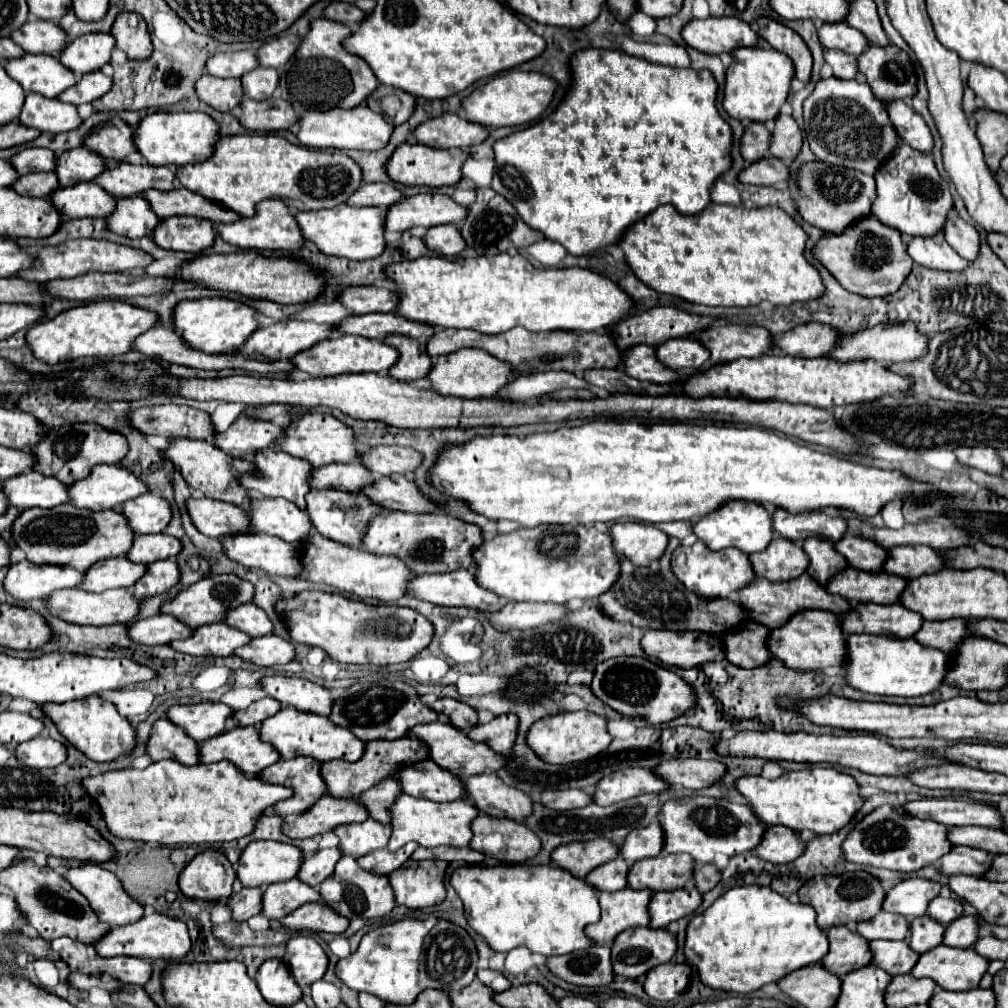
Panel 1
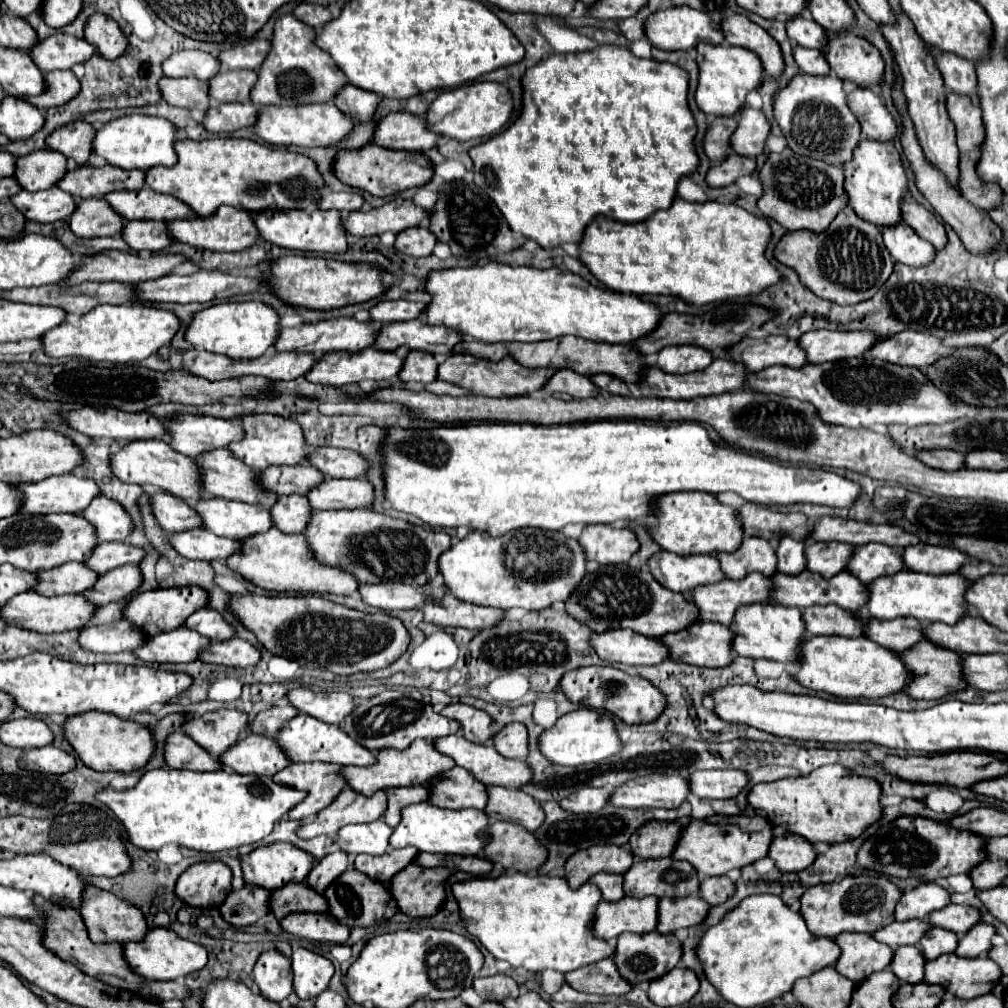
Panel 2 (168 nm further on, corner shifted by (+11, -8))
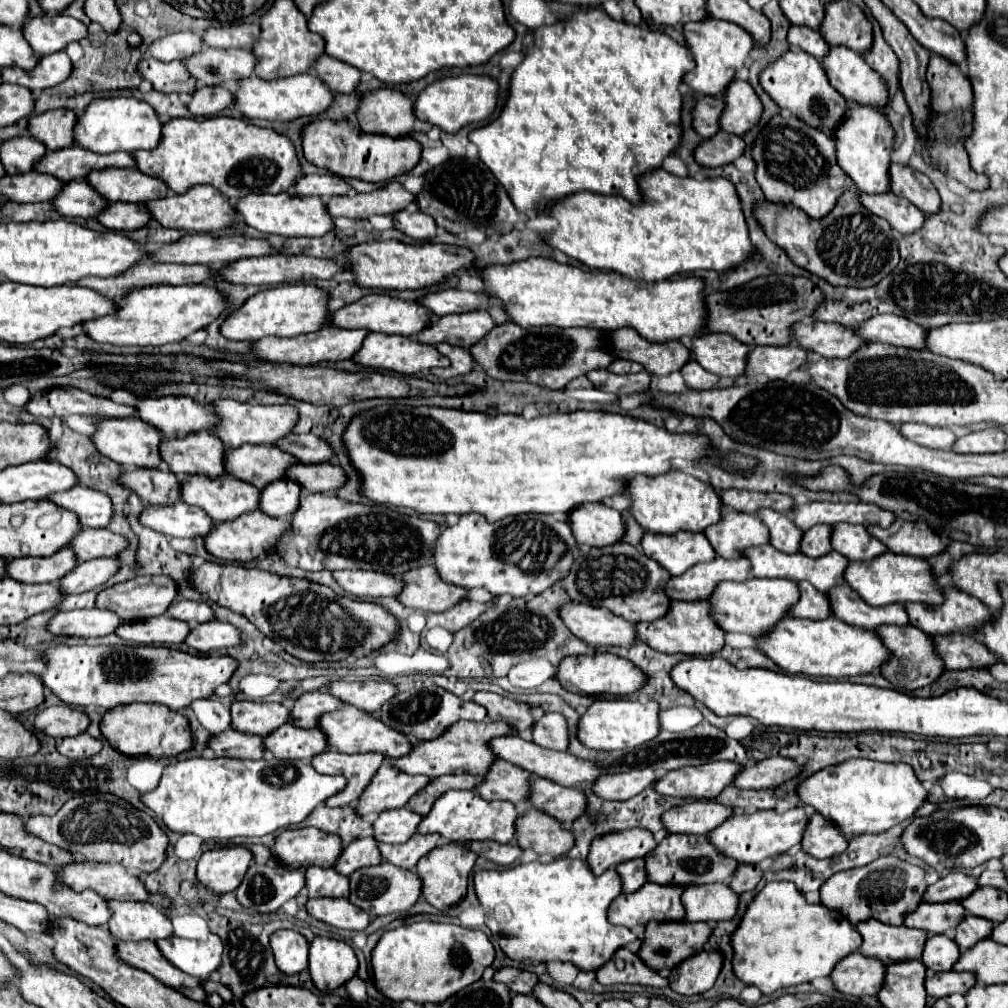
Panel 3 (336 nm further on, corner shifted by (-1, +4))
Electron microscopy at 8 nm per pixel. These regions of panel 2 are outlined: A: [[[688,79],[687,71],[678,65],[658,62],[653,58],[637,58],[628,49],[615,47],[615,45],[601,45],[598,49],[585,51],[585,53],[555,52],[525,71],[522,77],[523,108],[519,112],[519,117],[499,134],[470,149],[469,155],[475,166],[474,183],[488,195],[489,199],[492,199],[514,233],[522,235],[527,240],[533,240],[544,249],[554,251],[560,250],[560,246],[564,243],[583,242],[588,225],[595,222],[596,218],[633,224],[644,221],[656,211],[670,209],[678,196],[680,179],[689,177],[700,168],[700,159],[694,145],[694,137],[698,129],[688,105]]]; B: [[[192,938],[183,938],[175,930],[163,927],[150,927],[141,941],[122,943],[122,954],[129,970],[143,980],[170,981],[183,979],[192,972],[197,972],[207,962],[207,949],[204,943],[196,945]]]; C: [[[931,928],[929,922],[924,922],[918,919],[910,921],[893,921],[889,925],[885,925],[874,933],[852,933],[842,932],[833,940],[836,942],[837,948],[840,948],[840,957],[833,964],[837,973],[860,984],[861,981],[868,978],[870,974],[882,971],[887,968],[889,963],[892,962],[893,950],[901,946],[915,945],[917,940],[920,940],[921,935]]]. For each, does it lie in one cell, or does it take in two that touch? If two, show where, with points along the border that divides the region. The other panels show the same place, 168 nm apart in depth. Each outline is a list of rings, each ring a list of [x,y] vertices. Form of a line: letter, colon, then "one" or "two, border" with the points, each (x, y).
A: one
B: one
C: two, border (871, 934), (875, 940), (883, 942), (893, 949)

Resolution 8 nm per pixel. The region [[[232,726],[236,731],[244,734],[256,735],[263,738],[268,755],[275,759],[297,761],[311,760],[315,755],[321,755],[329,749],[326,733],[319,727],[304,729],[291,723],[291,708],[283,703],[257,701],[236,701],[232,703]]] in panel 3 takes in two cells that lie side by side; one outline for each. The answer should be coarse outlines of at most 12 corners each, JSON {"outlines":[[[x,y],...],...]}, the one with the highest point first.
{"outlines":[[[232,703],[232,726],[268,737],[291,722],[283,703]],[[291,722],[263,738],[268,755],[311,760],[329,749],[322,729]]]}

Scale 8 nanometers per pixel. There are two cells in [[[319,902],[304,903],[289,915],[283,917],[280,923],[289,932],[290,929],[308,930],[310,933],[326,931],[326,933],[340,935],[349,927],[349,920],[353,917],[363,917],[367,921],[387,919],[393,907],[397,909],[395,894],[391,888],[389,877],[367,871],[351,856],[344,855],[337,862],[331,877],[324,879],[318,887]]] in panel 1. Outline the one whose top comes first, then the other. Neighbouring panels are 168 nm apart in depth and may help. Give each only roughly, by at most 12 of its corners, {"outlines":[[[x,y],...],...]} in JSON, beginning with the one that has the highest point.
{"outlines":[[[347,855],[318,890],[346,919],[387,919],[389,877]],[[325,902],[304,903],[280,923],[340,935],[349,920]]]}

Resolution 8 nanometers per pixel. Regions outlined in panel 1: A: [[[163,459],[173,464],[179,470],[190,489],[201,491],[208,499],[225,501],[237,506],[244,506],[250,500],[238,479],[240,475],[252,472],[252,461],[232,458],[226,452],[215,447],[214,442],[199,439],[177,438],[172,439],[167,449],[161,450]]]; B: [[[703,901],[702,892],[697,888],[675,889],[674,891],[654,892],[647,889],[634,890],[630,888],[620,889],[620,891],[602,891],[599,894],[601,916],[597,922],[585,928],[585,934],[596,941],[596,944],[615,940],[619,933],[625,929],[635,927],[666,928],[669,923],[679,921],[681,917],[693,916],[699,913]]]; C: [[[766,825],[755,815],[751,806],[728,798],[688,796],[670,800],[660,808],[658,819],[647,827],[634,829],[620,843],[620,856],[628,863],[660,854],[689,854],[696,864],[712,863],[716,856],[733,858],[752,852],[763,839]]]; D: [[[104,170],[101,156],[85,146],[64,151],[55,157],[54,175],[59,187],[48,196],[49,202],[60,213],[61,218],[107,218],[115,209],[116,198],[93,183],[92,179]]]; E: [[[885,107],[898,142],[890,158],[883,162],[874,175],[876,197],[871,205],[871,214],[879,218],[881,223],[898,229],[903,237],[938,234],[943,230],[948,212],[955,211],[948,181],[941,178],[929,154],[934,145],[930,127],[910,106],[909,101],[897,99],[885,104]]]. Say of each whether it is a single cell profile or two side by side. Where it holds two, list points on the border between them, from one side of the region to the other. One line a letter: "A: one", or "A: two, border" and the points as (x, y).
A: one
B: two, border (654, 892), (648, 903), (650, 925)
C: two, border (658, 819), (659, 827), (663, 832), (662, 853)
D: two, border (91, 181), (78, 182), (64, 187), (59, 186)
E: two, border (898, 138), (917, 150), (928, 154)

